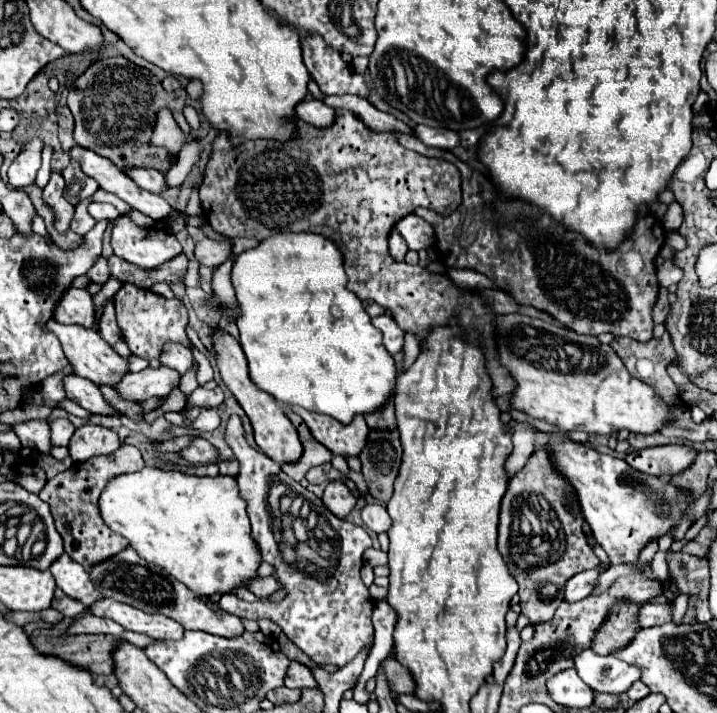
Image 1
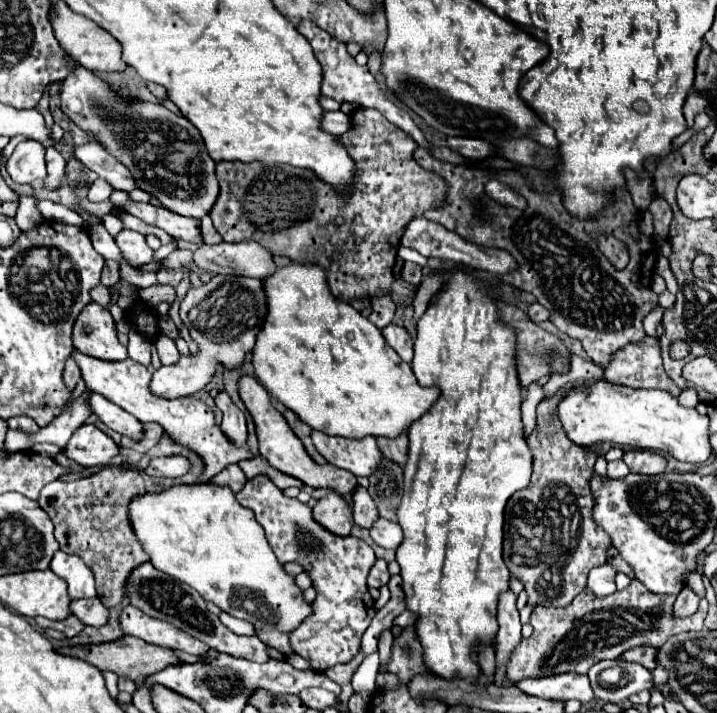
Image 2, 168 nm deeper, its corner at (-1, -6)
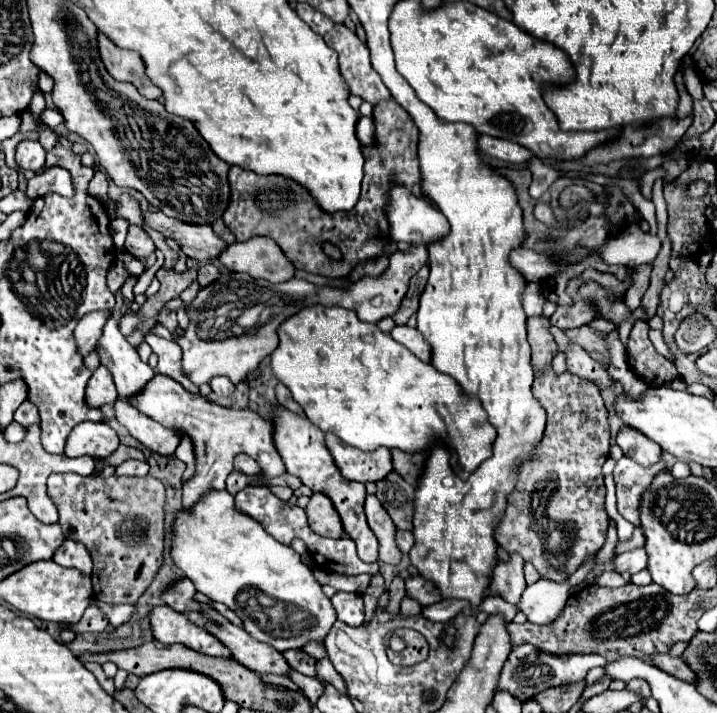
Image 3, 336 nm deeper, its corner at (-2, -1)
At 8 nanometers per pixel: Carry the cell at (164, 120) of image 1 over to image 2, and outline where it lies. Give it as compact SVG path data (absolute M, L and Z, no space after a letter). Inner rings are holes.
M77 61L61 85L61 111L121 161L131 171L135 185L155 197L161 207L193 219L209 215L219 195L215 161L209 157L197 127L185 117L171 113L161 103L119 95Z

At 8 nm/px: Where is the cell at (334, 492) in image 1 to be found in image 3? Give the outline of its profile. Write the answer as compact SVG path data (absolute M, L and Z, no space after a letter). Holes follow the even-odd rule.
M312 494L310 504L306 506L308 524L310 528L328 538L340 538L344 536L344 528L340 522L340 516L336 514L336 508L332 506L332 500L326 494Z

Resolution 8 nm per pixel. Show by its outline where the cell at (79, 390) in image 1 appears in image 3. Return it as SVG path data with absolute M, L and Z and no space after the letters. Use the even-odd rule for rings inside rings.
M120 398L114 402L114 414L116 414L116 420L140 444L144 444L152 452L170 456L170 454L174 454L176 446L180 444L180 438L172 430L168 430L168 428L160 426L158 422L154 422L152 418L140 414L134 406L130 406L128 402L124 402Z

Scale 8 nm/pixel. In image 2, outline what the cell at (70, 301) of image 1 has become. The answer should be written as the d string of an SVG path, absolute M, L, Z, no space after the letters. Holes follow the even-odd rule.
M89 303L81 315L79 323L75 323L73 331L75 349L83 351L83 355L105 359L105 361L123 361L127 359L127 347L123 347L117 339L117 329L111 313L97 303ZM91 327L91 333L83 329Z

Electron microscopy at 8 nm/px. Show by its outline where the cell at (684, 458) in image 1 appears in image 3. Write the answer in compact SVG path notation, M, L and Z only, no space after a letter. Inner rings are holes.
M624 426L616 438L618 446L624 450L624 456L632 458L634 462L638 462L640 466L652 466L660 460L662 448L656 446L656 442L652 442L650 438L646 438L644 434L636 432L634 428Z

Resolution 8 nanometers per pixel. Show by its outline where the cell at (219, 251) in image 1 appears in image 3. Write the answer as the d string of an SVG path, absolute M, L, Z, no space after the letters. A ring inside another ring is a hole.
M254 236L246 242L234 242L226 246L216 260L228 270L246 272L252 278L264 278L274 284L286 282L294 276L292 262L268 236Z

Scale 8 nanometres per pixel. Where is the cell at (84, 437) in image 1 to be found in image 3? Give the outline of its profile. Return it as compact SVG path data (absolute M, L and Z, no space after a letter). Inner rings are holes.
M82 422L74 426L68 436L64 454L70 458L76 456L92 456L92 458L106 458L118 448L116 432L106 426L104 422Z

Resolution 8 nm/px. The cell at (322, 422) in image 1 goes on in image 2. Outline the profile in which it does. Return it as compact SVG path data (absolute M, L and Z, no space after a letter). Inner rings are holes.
M313 431L311 439L329 465L345 469L355 477L369 477L381 463L381 451L375 439L339 439L321 435L321 431Z

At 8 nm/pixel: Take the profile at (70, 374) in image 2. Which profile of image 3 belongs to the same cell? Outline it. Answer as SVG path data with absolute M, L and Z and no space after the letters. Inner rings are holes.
M88 312L84 318L80 318L74 330L74 340L76 340L80 356L88 356L94 350L96 340L100 338L102 326L108 316L110 312Z

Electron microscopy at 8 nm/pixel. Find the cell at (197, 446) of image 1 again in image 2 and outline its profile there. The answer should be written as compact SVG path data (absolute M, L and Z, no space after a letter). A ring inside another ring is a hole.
M153 457L143 471L153 477L181 477L189 471L189 461L185 457Z

